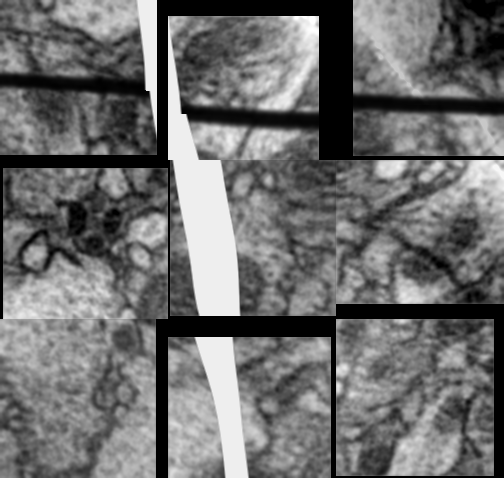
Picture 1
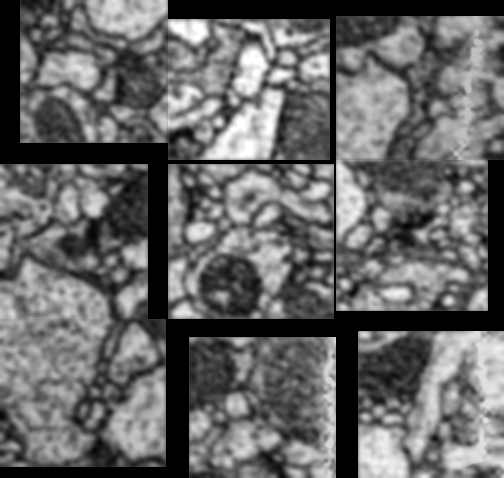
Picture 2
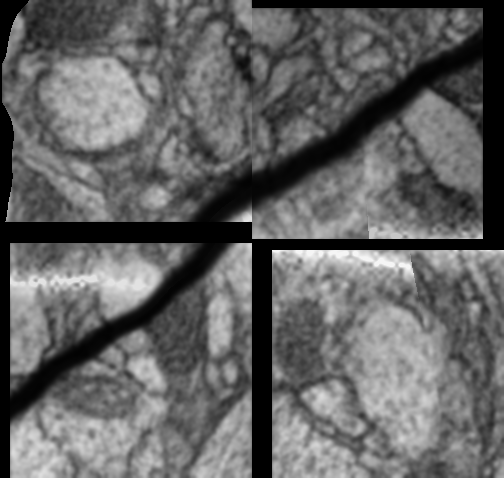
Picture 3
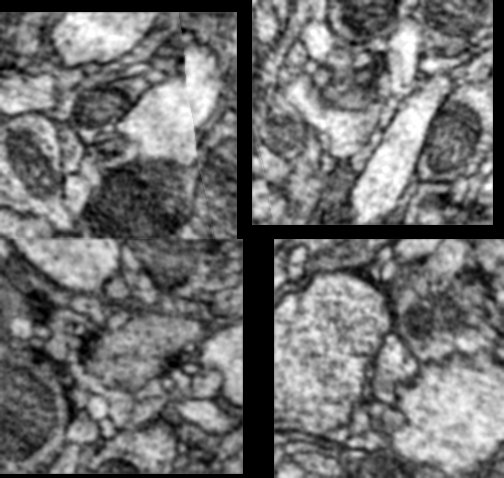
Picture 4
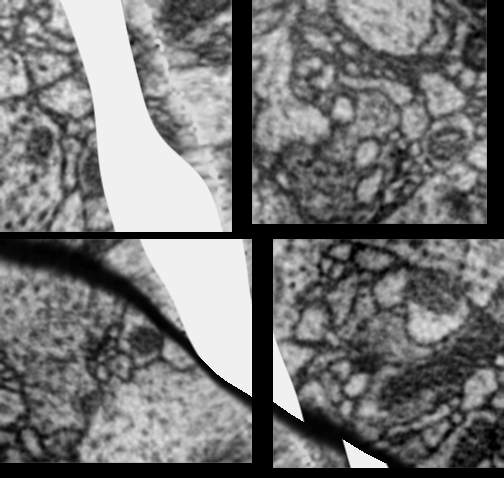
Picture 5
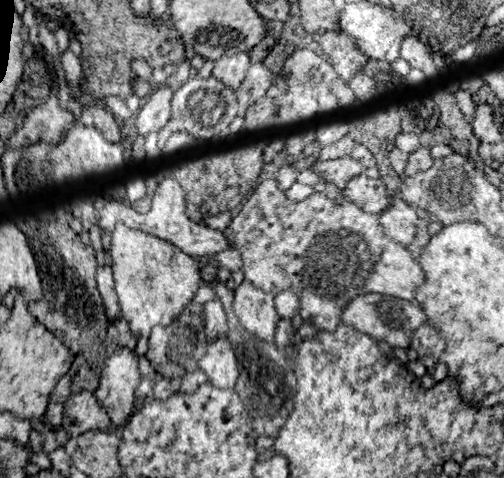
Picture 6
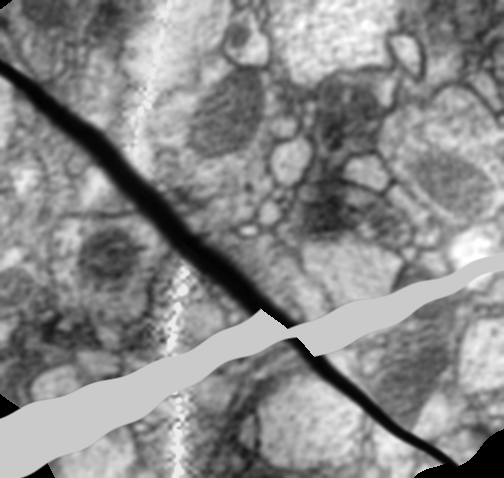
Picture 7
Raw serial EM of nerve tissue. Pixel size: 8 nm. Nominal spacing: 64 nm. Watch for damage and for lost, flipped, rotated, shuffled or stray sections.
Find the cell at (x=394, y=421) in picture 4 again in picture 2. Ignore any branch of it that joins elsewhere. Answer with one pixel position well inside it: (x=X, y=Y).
(x=111, y=391)

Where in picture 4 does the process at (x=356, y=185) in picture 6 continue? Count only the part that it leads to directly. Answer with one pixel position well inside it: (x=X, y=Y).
(x=267, y=25)

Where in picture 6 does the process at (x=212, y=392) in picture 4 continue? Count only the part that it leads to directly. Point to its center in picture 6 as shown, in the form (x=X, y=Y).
(x=233, y=69)

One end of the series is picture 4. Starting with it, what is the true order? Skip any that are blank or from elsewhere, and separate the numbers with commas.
4, 3, 2, 7, 1, 5, 6

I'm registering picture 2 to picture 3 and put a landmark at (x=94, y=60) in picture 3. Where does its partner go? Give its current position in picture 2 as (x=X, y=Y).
(x=358, y=186)

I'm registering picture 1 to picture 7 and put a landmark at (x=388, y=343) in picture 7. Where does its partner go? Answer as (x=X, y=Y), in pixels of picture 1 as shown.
(x=230, y=93)

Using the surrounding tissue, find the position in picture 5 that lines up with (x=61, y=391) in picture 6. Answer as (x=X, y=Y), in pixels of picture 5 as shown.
(x=67, y=46)

